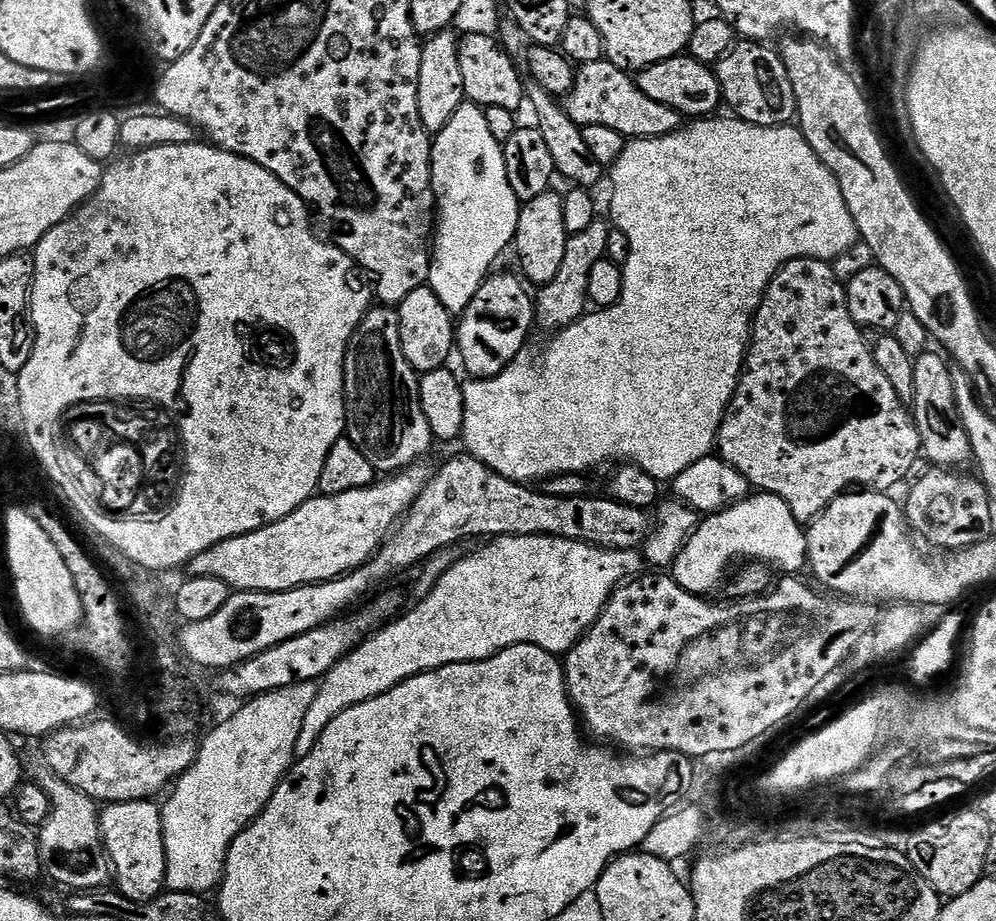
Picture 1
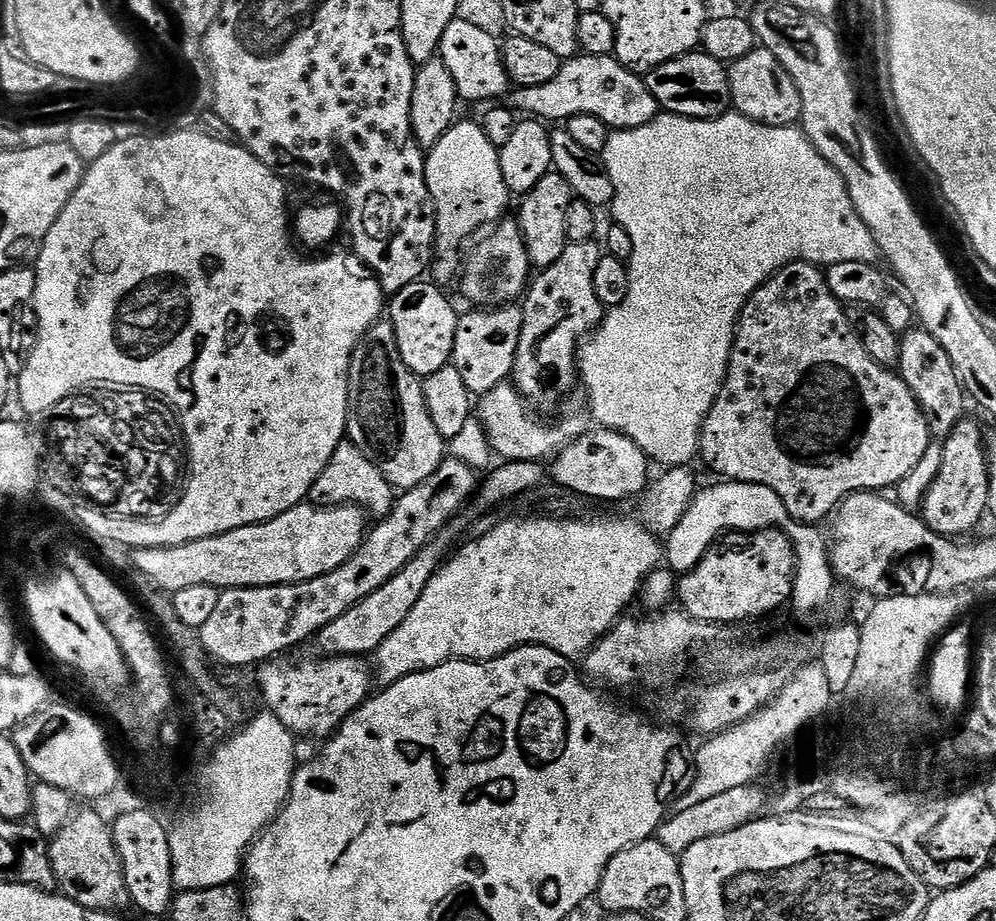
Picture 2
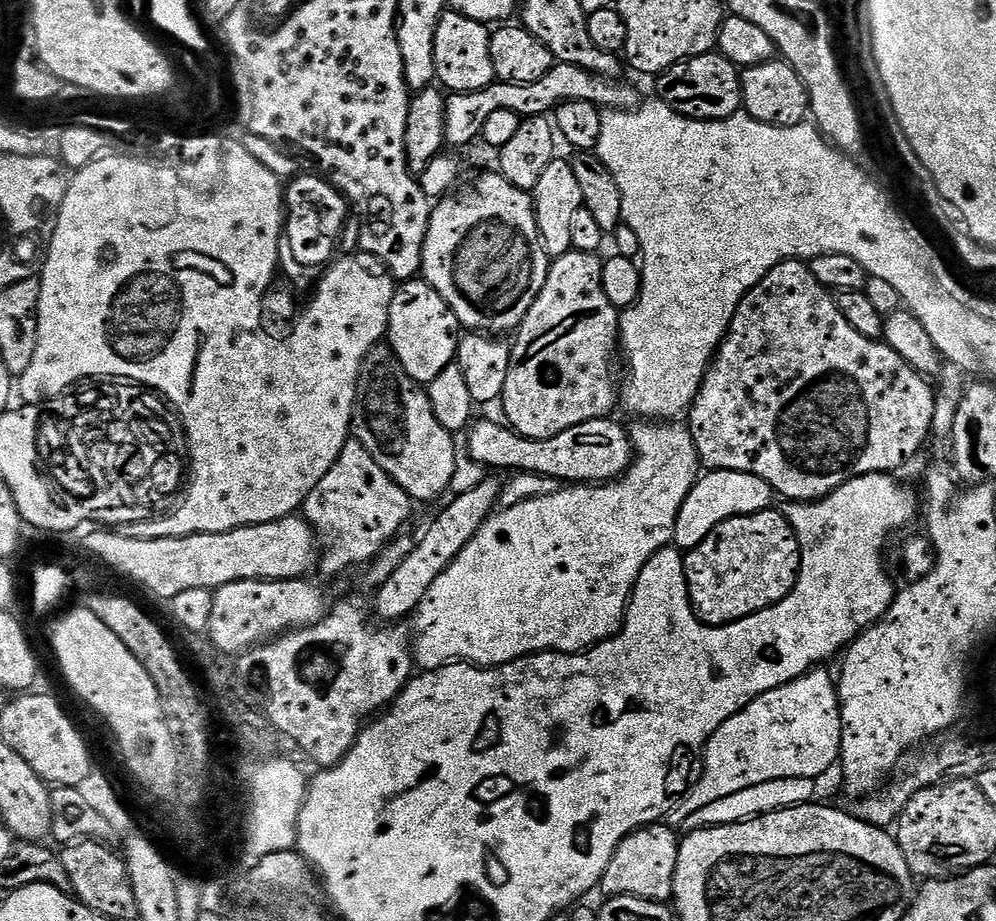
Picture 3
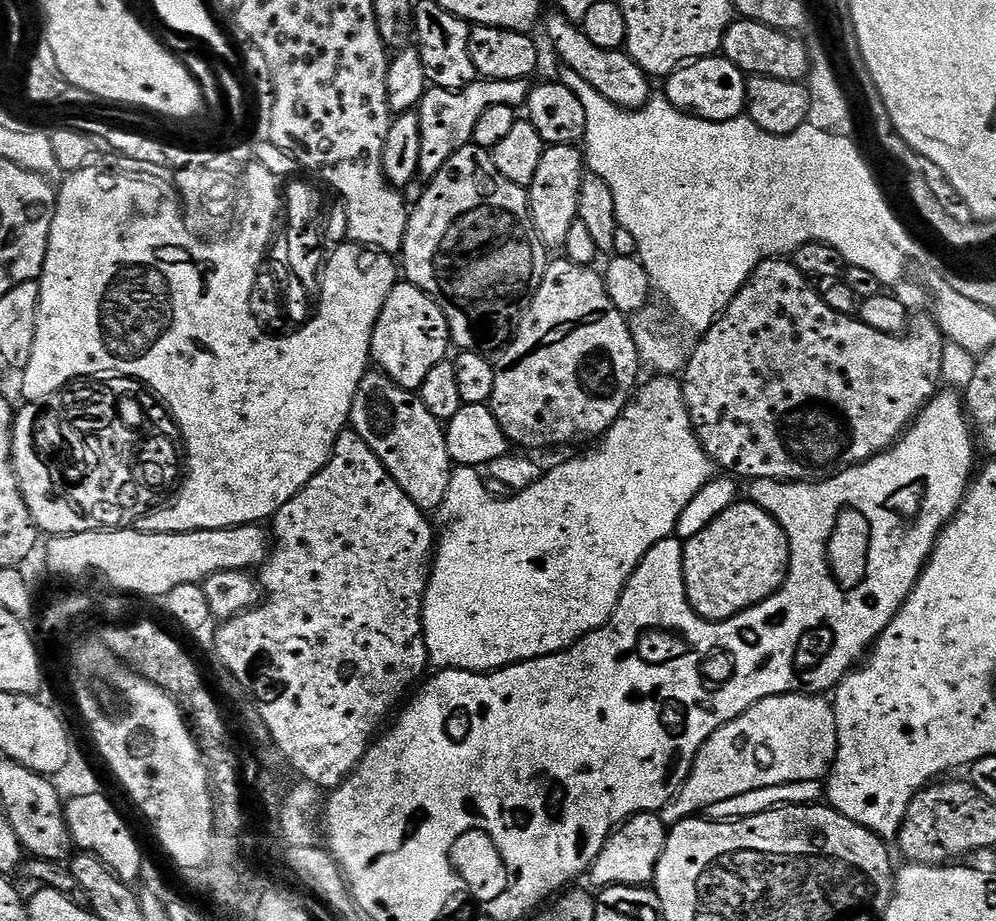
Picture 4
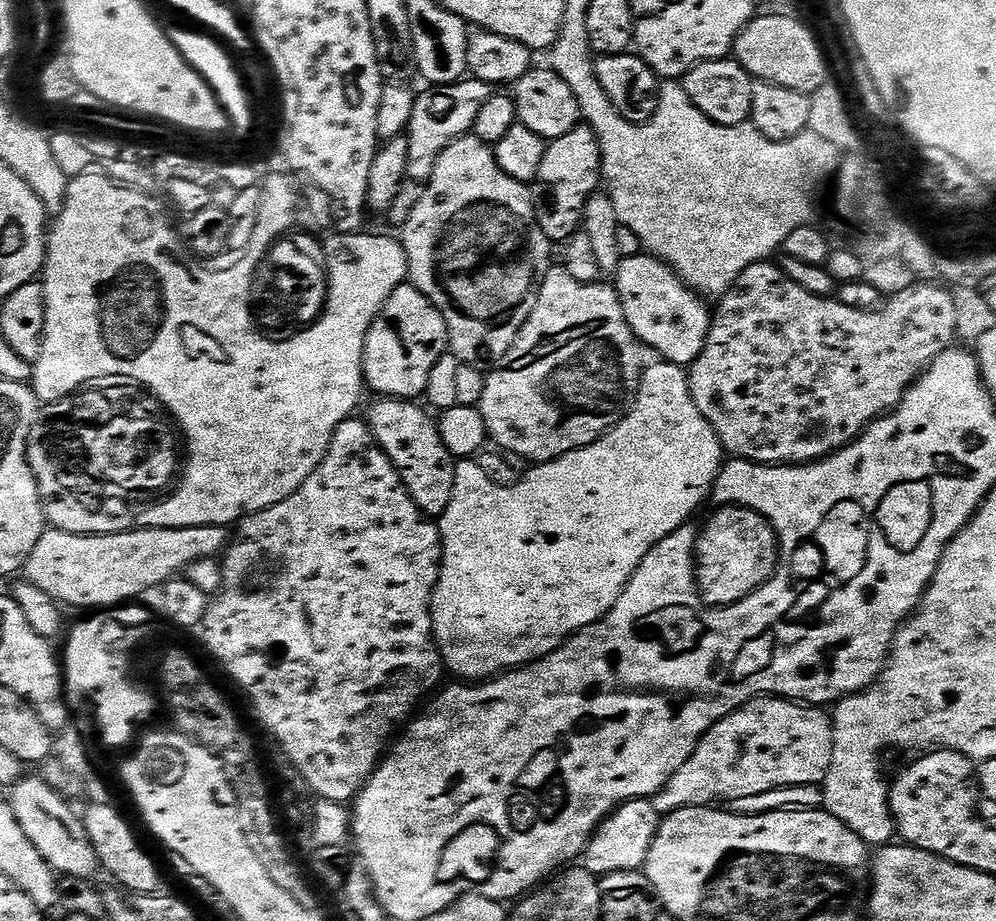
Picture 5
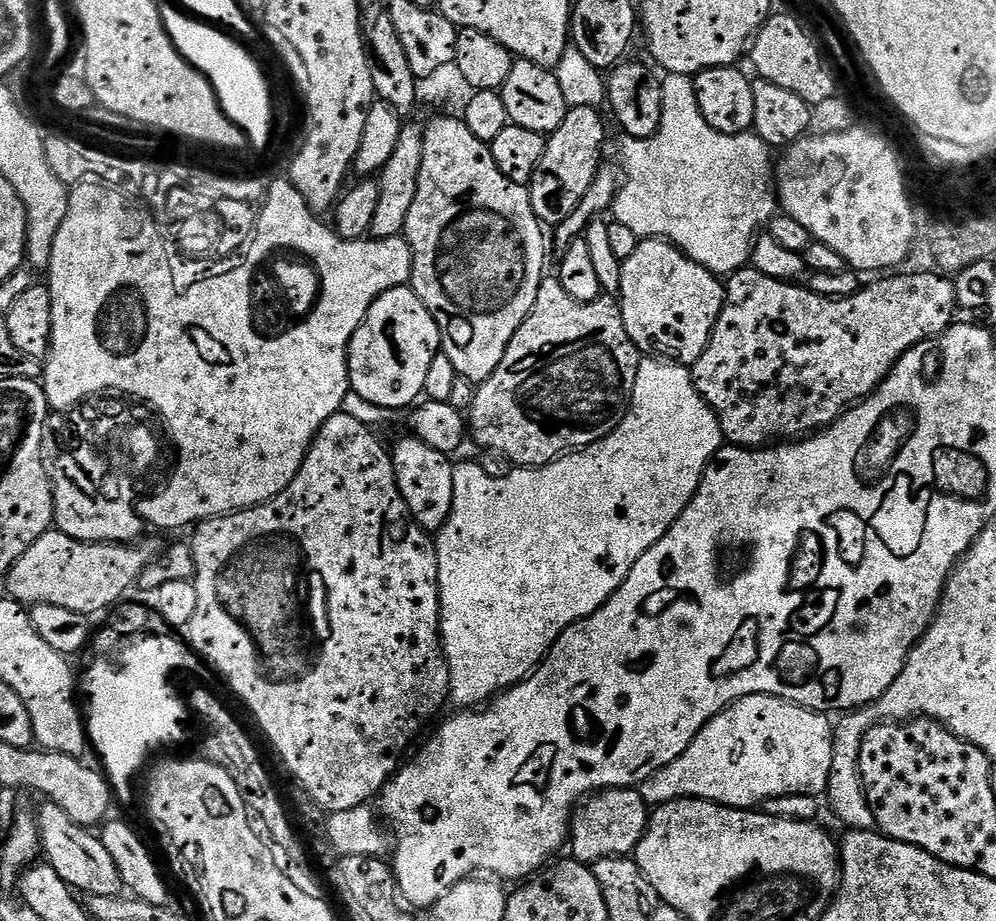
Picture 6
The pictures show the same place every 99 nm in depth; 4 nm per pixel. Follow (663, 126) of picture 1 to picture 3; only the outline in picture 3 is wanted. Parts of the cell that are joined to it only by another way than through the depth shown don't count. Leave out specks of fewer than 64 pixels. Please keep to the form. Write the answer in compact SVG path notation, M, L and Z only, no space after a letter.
M553 63L552 69L538 82L525 84L505 84L493 82L488 88L477 92L457 92L449 95L444 102L444 143L448 148L464 148L467 144L480 140L480 131L486 118L494 114L494 110L514 110L521 118L543 116L551 113L566 100L594 104L600 110L614 112L630 112L640 107L642 96L639 96L630 85L620 80L608 80L605 76L596 76L593 72L582 70L578 66Z

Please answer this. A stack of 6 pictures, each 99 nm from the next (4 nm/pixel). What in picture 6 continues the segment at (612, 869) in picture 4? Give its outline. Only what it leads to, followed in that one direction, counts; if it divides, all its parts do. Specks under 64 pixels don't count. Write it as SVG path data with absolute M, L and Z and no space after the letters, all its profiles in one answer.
M606 788L587 797L572 814L570 825L571 859L593 865L602 858L635 853L638 842L648 829L650 805L636 788Z

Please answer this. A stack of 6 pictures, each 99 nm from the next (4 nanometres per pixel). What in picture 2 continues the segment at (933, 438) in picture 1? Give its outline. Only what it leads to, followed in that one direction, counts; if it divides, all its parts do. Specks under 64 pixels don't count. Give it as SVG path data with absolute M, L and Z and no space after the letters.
M913 326L901 335L898 374L904 379L906 386L910 386L933 437L947 438L957 422L965 419L966 393L954 370L954 362L950 362L950 354L946 354L946 350L938 346L938 338L931 336L924 328Z

